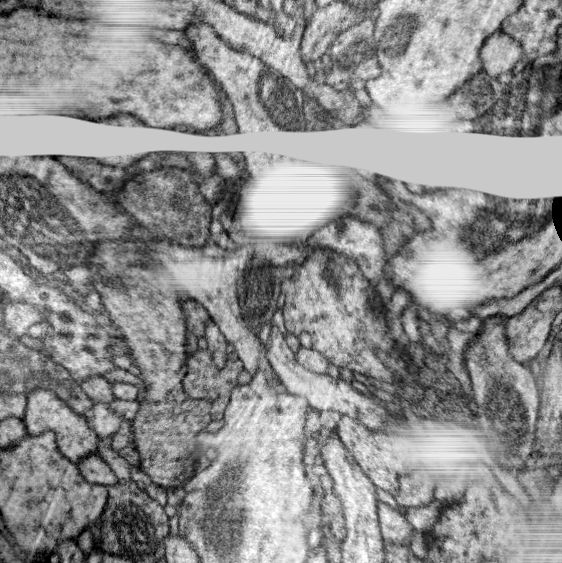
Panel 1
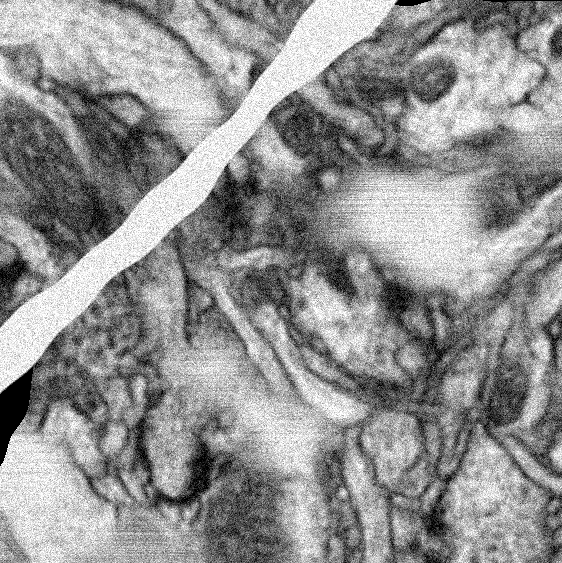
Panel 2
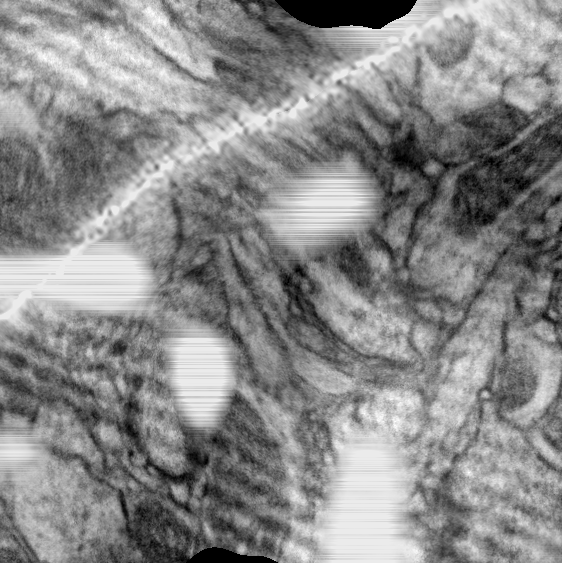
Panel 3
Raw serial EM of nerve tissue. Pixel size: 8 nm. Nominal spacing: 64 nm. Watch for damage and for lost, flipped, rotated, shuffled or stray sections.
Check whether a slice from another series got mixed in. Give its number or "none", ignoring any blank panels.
none

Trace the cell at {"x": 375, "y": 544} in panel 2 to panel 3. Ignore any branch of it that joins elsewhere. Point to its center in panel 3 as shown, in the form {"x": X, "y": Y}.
{"x": 346, "y": 432}

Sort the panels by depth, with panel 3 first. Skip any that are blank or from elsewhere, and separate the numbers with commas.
3, 2, 1

